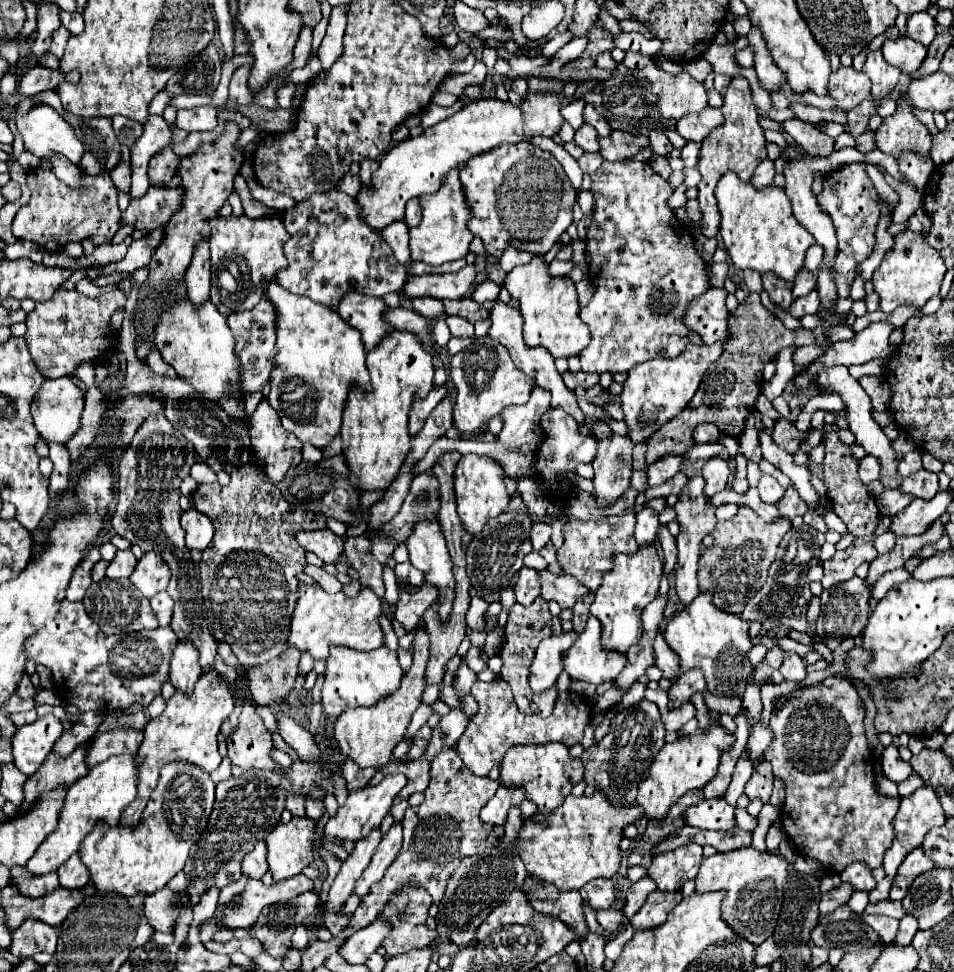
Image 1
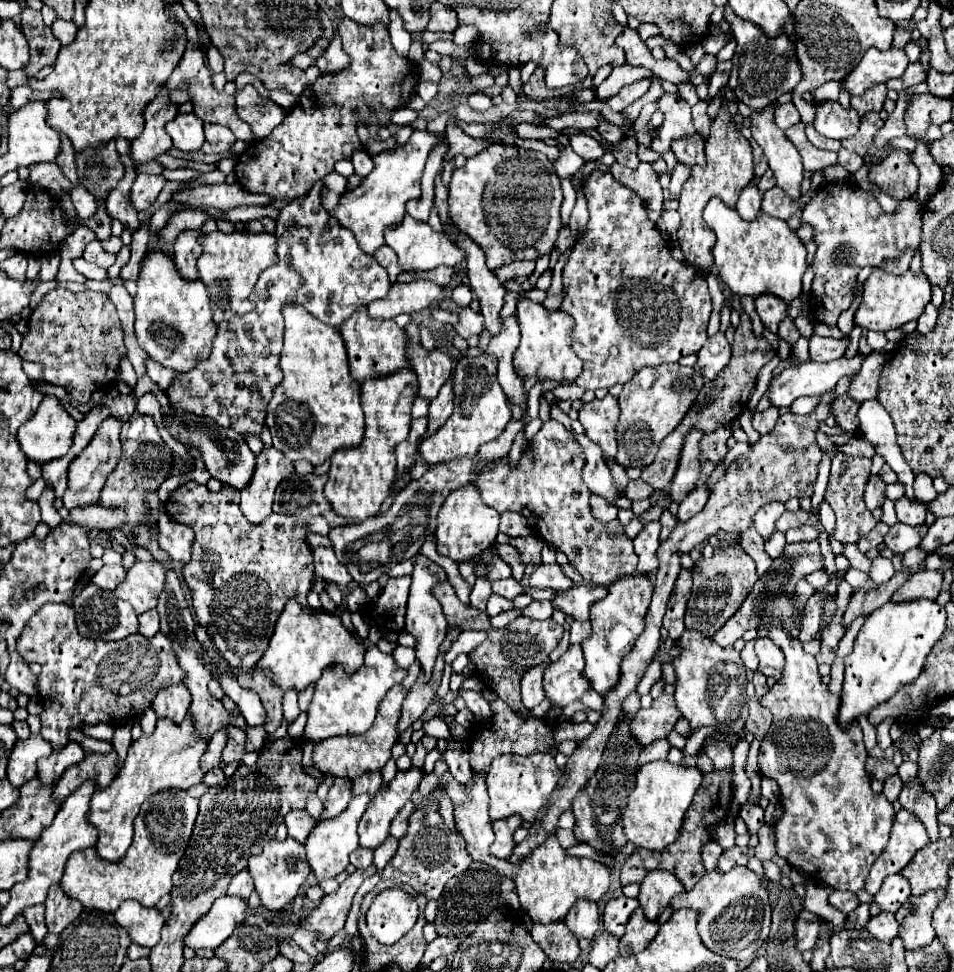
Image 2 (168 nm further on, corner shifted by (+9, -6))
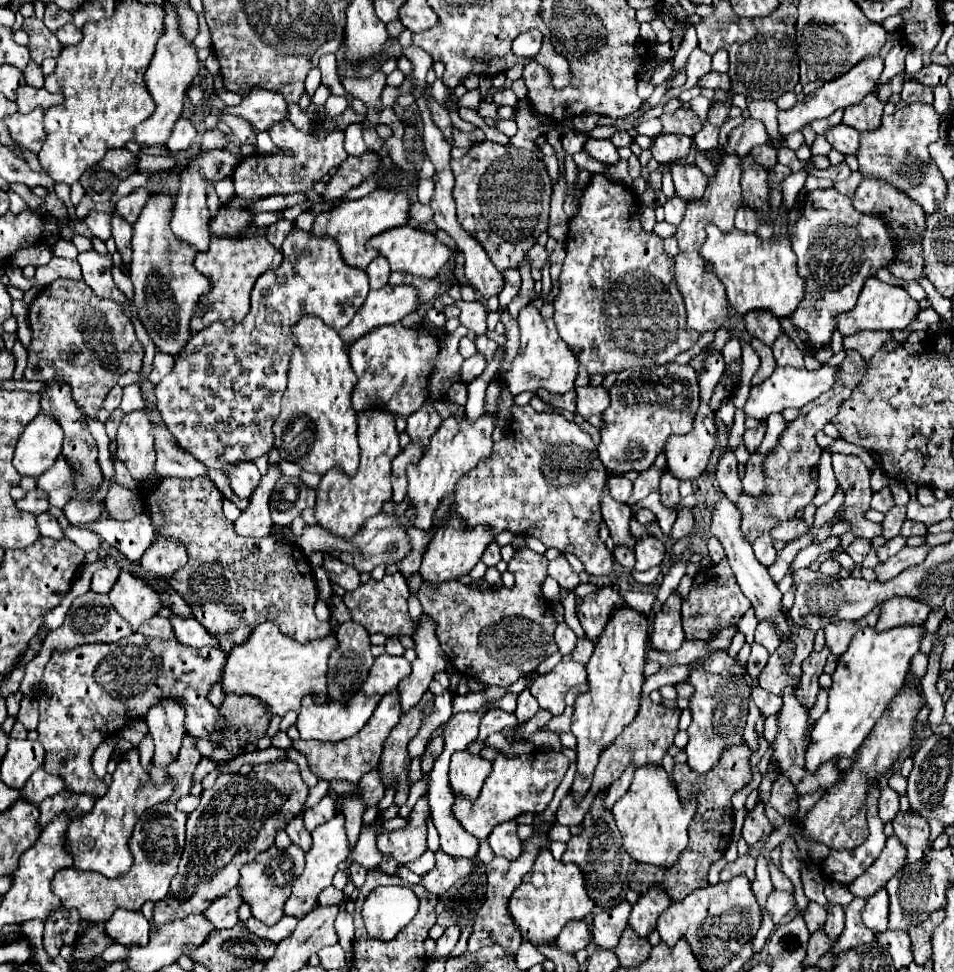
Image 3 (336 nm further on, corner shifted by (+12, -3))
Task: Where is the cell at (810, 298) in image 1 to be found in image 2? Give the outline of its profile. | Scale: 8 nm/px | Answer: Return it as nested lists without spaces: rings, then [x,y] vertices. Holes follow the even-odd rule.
[[[787,317],[787,319],[781,321],[781,325],[779,325],[779,337],[783,337],[785,341],[789,341],[791,345],[797,341],[799,333],[797,333],[797,327],[795,327],[795,323],[793,323],[791,317]]]

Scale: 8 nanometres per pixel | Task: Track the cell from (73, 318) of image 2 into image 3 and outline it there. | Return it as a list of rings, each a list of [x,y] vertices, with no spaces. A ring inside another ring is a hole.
[[[56,278],[52,284],[44,286],[28,308],[28,322],[32,328],[32,344],[28,348],[28,366],[24,378],[40,382],[64,378],[72,386],[72,396],[76,404],[92,420],[96,420],[98,412],[104,408],[104,398],[110,388],[118,384],[118,378],[128,370],[136,372],[142,368],[144,348],[138,342],[134,326],[124,314],[124,308],[110,298],[98,298],[84,280]]]

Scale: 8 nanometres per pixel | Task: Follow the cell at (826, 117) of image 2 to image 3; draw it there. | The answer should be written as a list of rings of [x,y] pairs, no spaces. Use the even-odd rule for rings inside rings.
[[[838,124],[826,132],[826,140],[832,144],[834,150],[840,154],[856,156],[860,148],[860,134],[854,128],[848,128],[844,124]]]

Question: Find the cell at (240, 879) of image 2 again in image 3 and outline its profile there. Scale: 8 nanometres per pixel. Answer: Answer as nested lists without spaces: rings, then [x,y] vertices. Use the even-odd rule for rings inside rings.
[[[232,888],[224,898],[216,900],[212,906],[204,910],[204,918],[218,930],[222,928],[232,928],[238,922],[238,906],[242,904],[240,900],[240,890]]]

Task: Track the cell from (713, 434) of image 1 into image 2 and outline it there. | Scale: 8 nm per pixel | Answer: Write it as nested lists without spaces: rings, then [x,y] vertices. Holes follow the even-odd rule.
[[[719,427],[717,431],[709,433],[709,435],[703,435],[701,441],[699,441],[699,449],[701,449],[701,457],[711,461],[711,463],[717,463],[725,457],[727,449],[725,449],[725,441],[727,437],[731,435],[731,429],[729,427]]]

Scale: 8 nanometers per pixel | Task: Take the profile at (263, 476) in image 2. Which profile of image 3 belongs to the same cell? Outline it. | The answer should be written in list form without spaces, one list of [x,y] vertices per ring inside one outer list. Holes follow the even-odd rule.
[[[278,466],[268,468],[268,474],[262,478],[260,488],[256,488],[256,492],[250,498],[250,506],[234,522],[234,530],[238,536],[264,538],[270,534],[272,518],[270,518],[270,510],[268,510],[268,500],[270,500],[272,488],[280,476],[282,476],[282,472]]]

